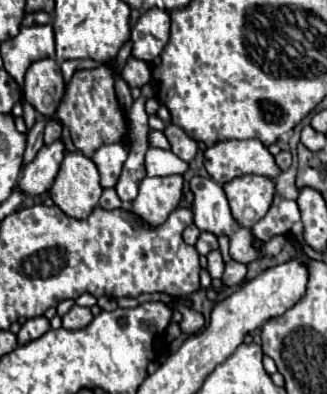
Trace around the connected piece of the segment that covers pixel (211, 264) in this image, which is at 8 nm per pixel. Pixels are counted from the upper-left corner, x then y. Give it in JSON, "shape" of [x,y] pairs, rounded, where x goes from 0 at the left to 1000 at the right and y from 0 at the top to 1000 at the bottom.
{"shape":[[[673,632],[648,635],[633,647],[633,685],[645,703],[679,703],[688,683],[688,668],[679,657]]]}

